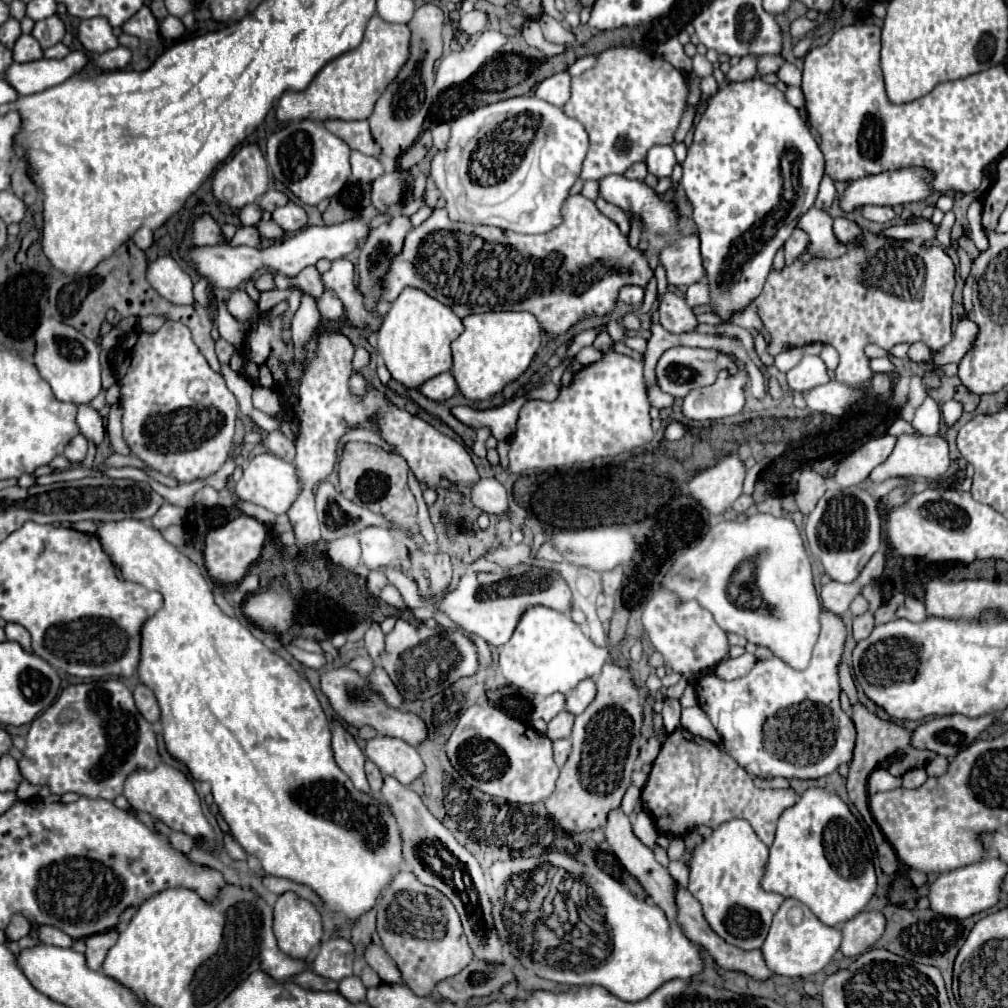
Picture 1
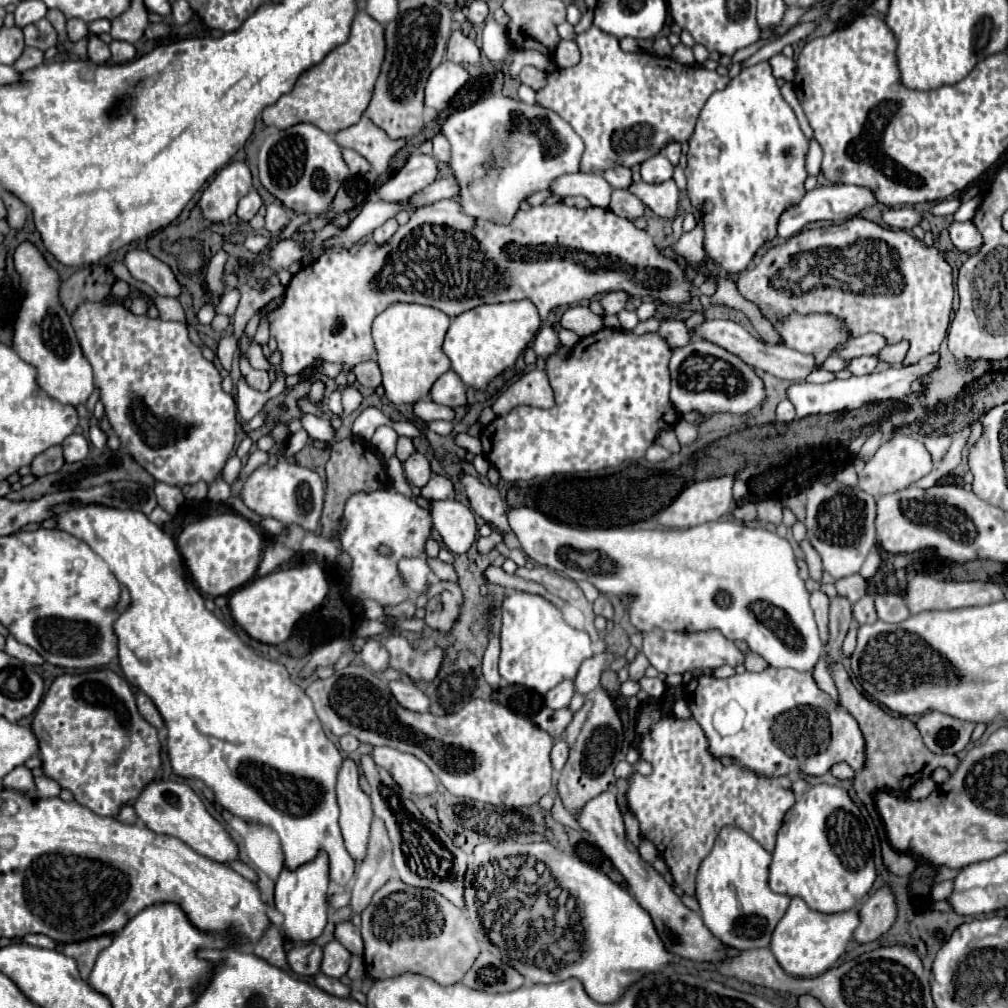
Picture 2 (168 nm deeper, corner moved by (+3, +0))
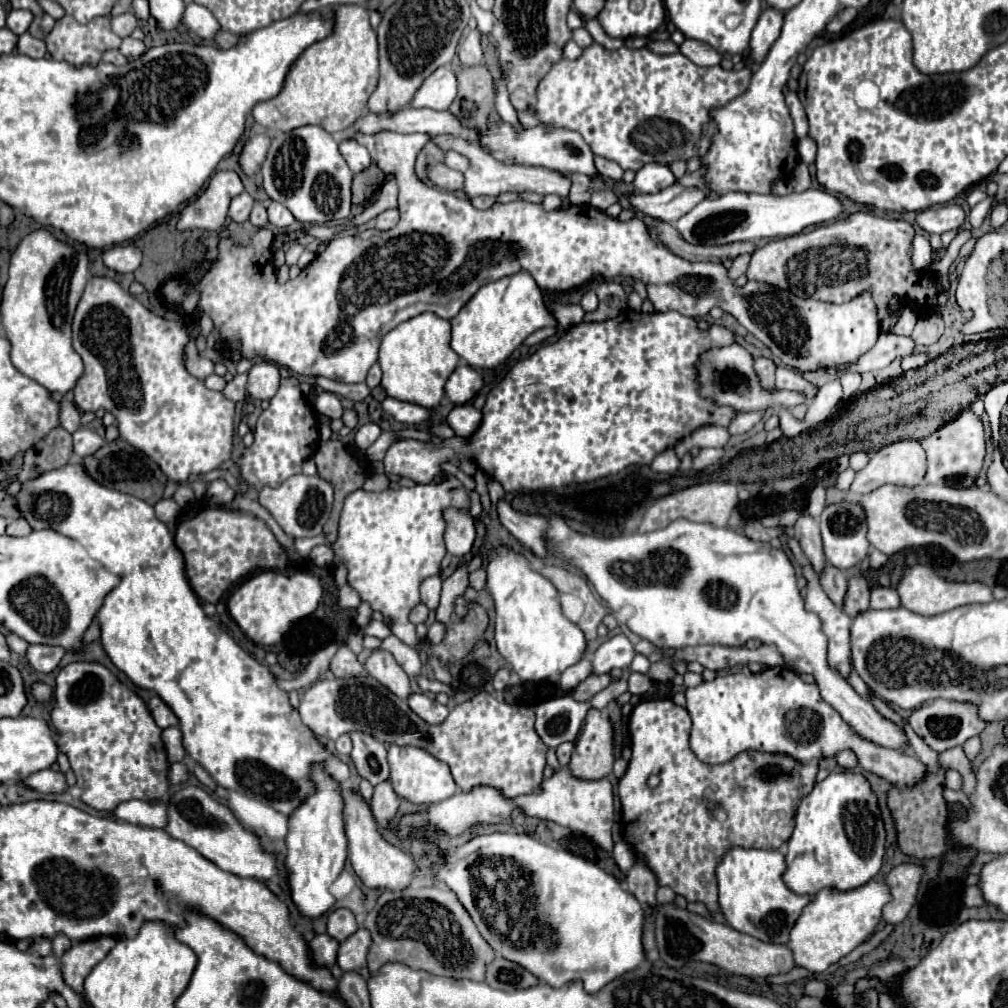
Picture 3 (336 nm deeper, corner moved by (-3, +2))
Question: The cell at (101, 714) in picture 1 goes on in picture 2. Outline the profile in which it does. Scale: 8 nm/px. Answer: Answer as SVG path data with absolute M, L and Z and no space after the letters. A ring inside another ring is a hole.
M103 669L103 677L95 673L57 677L43 697L31 729L39 741L43 773L57 781L63 789L71 791L79 805L97 815L115 817L123 803L135 801L139 789L151 783L161 767L161 743L157 739L157 729L139 715L129 683L109 669Z

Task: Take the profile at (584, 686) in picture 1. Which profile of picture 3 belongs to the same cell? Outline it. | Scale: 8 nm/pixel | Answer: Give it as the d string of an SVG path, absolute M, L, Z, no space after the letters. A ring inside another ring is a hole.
M615 635L607 639L593 655L593 673L609 673L611 669L629 667L635 657L633 643L623 635Z

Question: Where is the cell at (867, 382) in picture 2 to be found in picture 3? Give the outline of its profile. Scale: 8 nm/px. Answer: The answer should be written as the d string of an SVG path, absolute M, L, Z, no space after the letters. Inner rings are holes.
M777 367L777 389L789 389L789 391L803 391L807 393L811 399L817 395L819 387L813 387L811 383L807 383L803 379L803 375L799 371L793 371L789 367Z

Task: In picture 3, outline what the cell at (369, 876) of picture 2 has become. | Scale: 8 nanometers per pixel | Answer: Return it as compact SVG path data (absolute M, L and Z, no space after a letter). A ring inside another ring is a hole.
M383 781L383 783L375 785L371 807L373 807L373 815L375 815L377 823L387 829L389 821L397 815L397 807L399 807L399 797L395 795L391 781Z

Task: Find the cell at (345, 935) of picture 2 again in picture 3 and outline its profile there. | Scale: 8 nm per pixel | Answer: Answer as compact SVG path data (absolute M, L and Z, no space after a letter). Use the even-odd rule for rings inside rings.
M335 909L327 915L327 933L337 941L345 941L357 929L355 915L349 909Z

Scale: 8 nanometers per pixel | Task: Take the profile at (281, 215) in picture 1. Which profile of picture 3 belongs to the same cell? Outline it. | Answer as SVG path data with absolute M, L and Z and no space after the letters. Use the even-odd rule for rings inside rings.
M271 201L271 205L267 207L267 211L269 211L269 223L275 225L275 227L289 227L295 221L295 217L291 215L291 211L287 207L283 207L281 203Z

